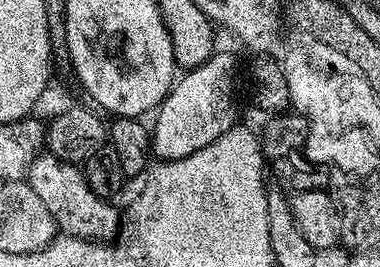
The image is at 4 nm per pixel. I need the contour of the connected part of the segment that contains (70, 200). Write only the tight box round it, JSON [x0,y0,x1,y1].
[25,152,119,240]

